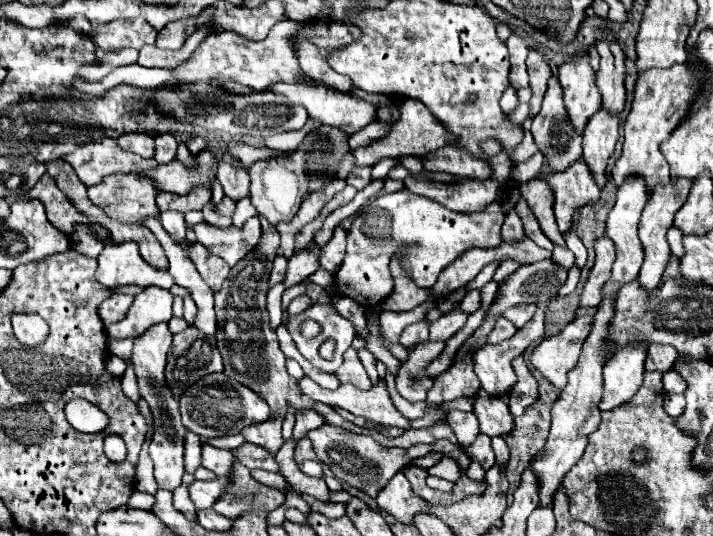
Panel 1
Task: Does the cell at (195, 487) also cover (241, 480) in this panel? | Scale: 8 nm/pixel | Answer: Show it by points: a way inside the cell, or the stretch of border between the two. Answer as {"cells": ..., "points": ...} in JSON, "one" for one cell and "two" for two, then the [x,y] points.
{"cells":"two","points":[[213,508],[214,504],[227,493],[227,487],[231,484],[229,475]]}

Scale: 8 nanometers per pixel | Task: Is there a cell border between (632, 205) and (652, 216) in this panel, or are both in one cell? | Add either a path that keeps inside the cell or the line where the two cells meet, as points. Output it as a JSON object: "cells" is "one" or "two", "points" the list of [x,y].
{"cells":"two","points":[[637,280],[641,270],[641,263],[644,263],[645,258],[644,249],[639,239],[639,223],[642,212],[650,199],[650,192]]}

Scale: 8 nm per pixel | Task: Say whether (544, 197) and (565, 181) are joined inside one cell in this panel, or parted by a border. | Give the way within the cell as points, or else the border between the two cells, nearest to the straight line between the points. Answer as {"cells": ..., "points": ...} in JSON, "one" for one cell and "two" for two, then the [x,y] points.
{"cells":"two","points":[[538,180],[545,179],[553,185],[553,191],[555,194],[555,219],[558,228],[560,229],[560,232],[564,235]]}

